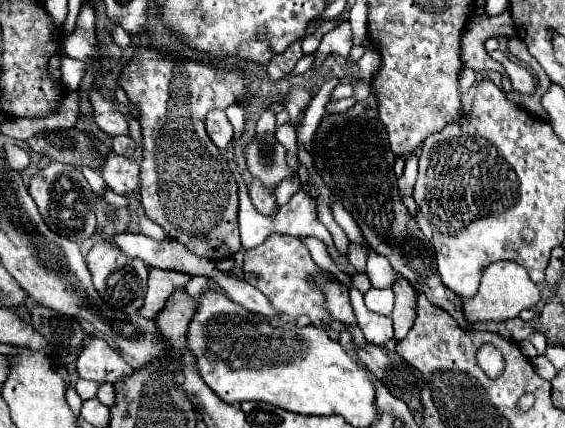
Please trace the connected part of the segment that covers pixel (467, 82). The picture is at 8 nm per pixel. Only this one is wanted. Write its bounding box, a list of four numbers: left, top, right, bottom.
[459,68,477,90]

